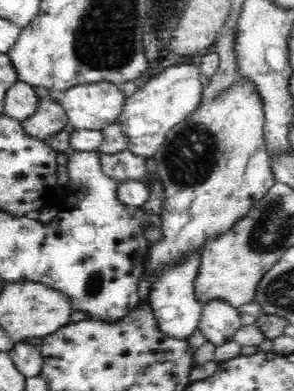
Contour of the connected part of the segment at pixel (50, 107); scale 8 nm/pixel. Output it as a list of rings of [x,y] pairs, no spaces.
[[[49,97],[39,98],[36,112],[21,122],[25,134],[37,140],[52,138],[54,134],[60,134],[67,125],[67,114],[64,107],[58,101]]]

